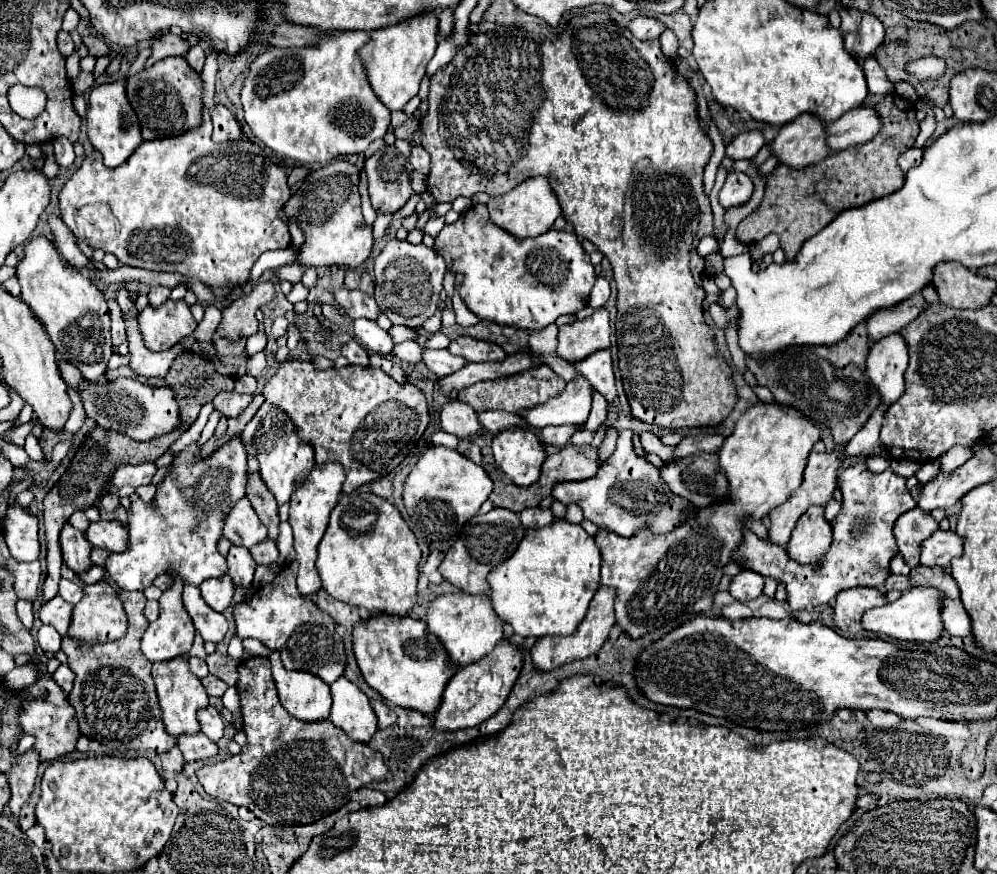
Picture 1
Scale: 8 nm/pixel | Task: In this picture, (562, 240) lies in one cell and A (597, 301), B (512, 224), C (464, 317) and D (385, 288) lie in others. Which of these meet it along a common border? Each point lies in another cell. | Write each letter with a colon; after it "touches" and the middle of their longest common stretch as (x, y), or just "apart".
A: touches (591, 289)
B: touches (510, 232)
C: touches (467, 306)
D: touches (442, 257)

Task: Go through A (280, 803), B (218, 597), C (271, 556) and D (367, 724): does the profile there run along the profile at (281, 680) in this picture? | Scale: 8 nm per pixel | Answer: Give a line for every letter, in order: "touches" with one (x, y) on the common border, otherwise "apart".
A: touches (282, 704)
B: apart
C: apart
D: touches (331, 700)

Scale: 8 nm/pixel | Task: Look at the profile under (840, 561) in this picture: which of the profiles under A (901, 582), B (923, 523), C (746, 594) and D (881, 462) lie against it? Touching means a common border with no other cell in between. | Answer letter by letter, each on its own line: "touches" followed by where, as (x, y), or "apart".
A: touches (885, 581)
B: touches (895, 523)
C: touches (755, 571)
D: touches (872, 470)

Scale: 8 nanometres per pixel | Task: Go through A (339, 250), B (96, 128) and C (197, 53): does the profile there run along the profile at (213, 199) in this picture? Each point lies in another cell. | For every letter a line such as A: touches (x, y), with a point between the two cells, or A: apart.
A: touches (284, 206)
B: touches (121, 163)
C: touches (203, 63)

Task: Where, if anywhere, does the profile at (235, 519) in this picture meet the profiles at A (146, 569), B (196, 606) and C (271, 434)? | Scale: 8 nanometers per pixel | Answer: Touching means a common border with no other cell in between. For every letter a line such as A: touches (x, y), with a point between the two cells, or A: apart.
A: touches (227, 514)
B: apart
C: apart

